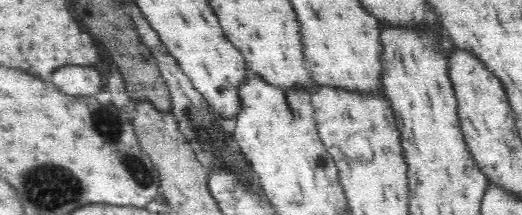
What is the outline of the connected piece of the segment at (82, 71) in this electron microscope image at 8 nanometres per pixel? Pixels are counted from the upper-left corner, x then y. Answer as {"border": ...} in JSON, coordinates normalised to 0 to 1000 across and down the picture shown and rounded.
{"border":[[[161,302],[115,312],[96,349],[96,367],[126,442],[176,451],[176,442],[192,433],[199,405],[195,340],[180,312],[161,312]]]}

